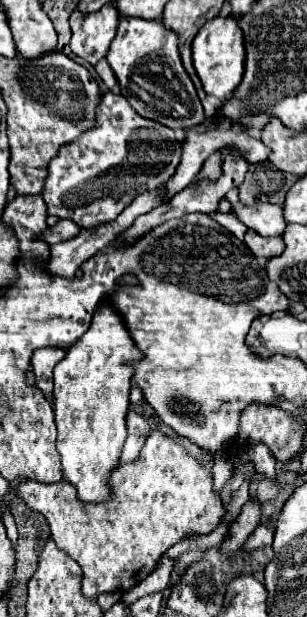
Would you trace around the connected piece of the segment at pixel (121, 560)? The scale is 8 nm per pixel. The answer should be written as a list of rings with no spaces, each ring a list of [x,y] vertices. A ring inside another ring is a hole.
[[[152,430],[152,434],[148,436],[142,448],[142,456],[138,458],[138,464],[122,464],[112,470],[112,496],[108,502],[84,504],[78,498],[76,488],[64,480],[56,484],[24,480],[16,488],[16,494],[28,508],[44,514],[52,530],[52,540],[58,544],[60,550],[64,550],[80,564],[84,572],[82,594],[86,598],[96,598],[104,592],[126,592],[128,588],[136,586],[156,568],[158,560],[170,546],[180,542],[186,534],[210,534],[220,524],[224,514],[224,506],[220,498],[214,494],[212,474],[204,470],[200,460],[196,460],[190,452],[186,452],[172,438],[164,436],[160,430]]]

